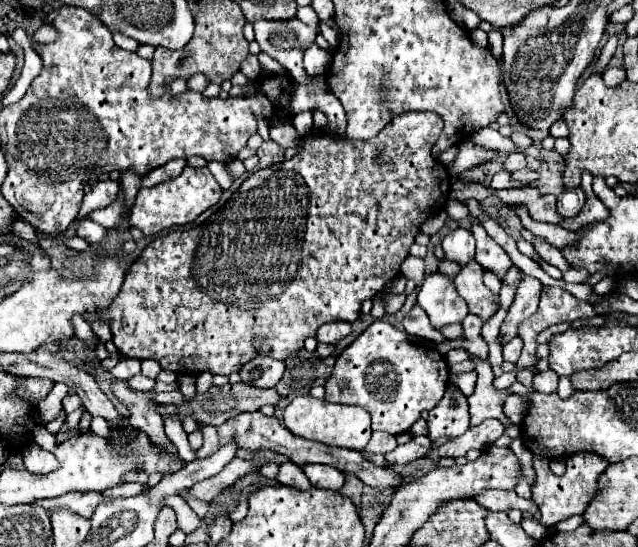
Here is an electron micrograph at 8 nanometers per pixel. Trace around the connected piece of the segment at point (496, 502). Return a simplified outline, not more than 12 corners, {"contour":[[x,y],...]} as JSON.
{"contour":[[482,491],[472,497],[488,511],[536,511],[514,491]]}

